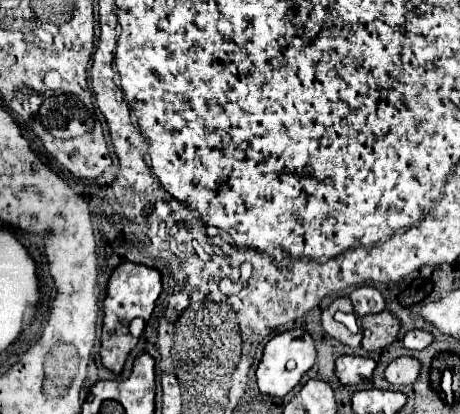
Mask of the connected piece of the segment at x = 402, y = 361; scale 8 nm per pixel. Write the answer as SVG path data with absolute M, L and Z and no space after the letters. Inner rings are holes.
M397 357L385 369L385 379L393 385L411 385L421 375L421 363L415 357Z

